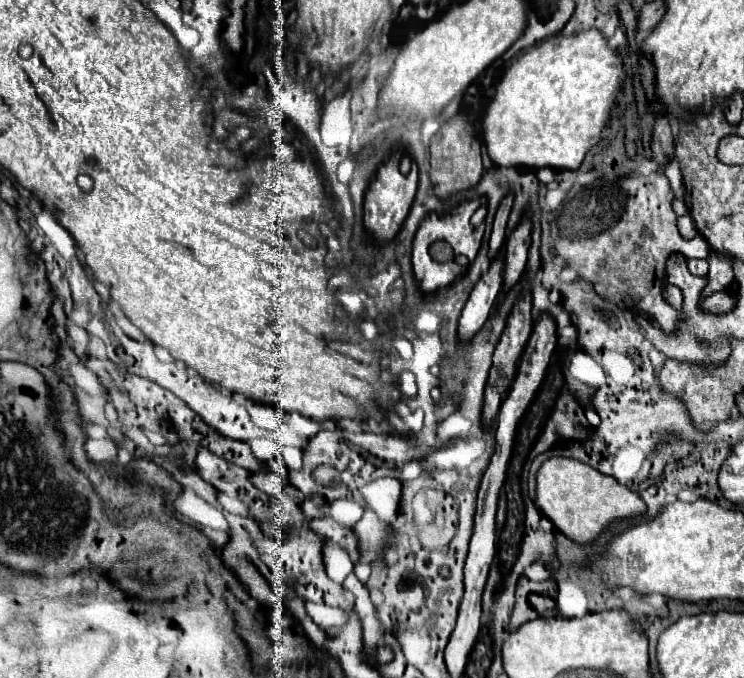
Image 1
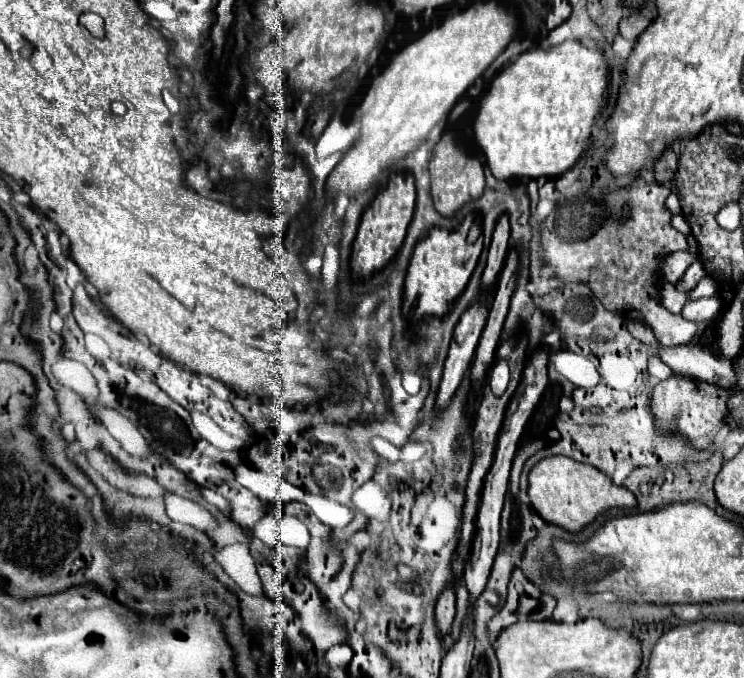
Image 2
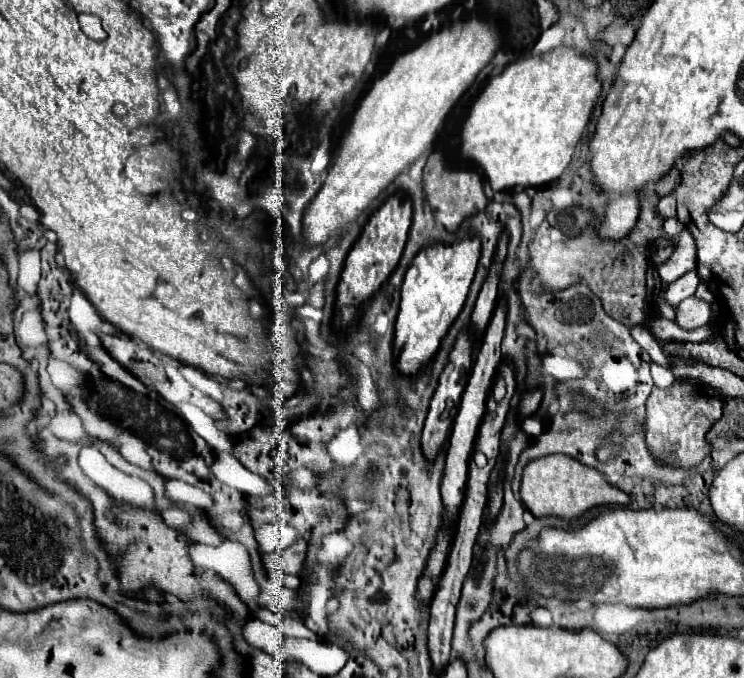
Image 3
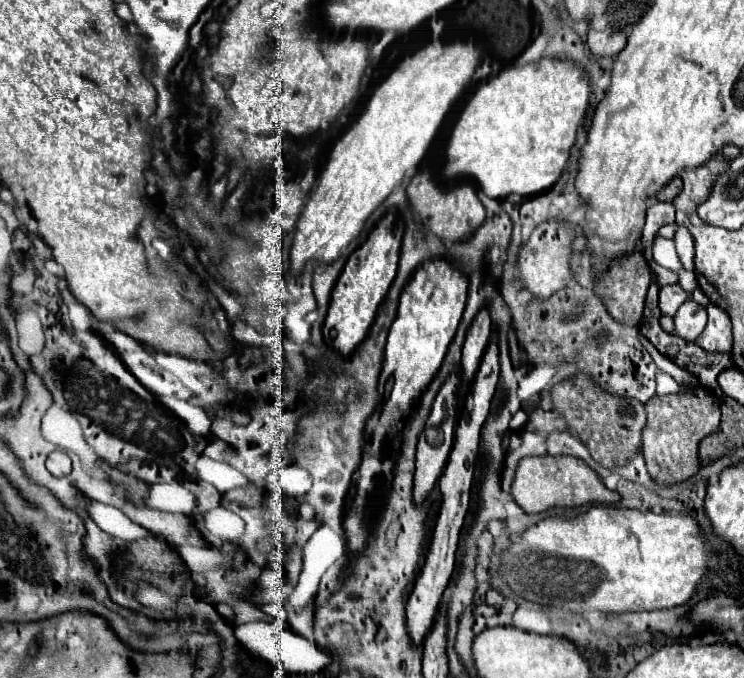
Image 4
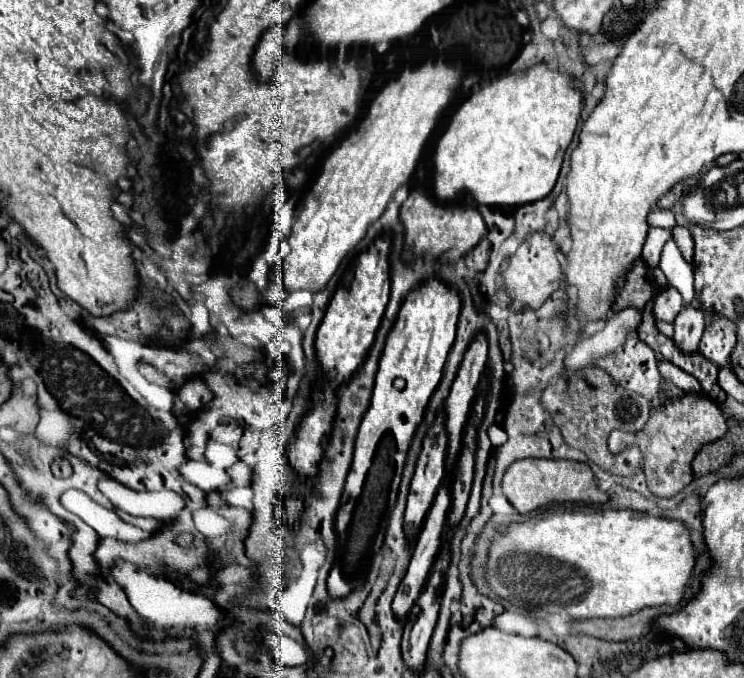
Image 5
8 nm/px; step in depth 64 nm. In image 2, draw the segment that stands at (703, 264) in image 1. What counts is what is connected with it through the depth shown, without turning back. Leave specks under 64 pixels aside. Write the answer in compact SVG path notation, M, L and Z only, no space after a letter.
M696 261L686 270L686 274L684 274L684 284L678 282L678 290L688 295L688 292L690 292L704 276L706 276L706 271L701 262Z

